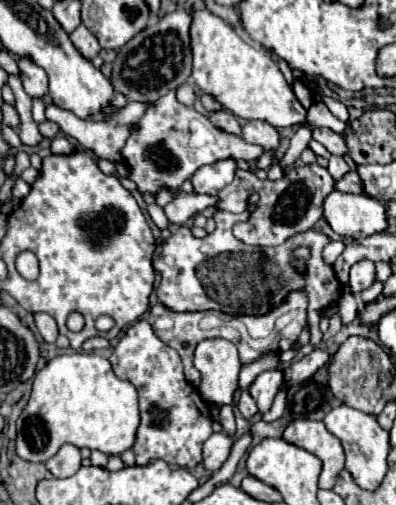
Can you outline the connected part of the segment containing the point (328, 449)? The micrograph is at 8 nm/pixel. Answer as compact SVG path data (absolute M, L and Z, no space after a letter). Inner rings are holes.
M293 420L283 432L283 440L321 458L323 470L319 476L319 488L335 486L335 480L345 466L345 452L341 440L333 436L321 420Z

